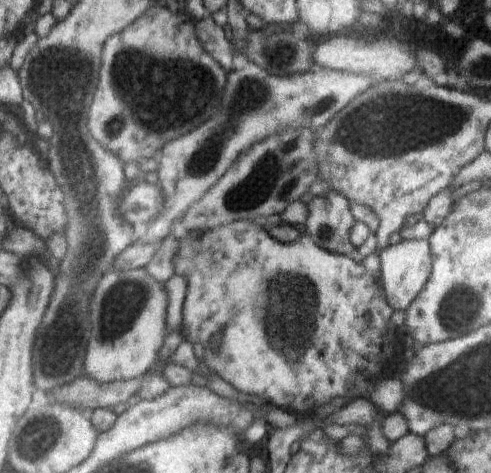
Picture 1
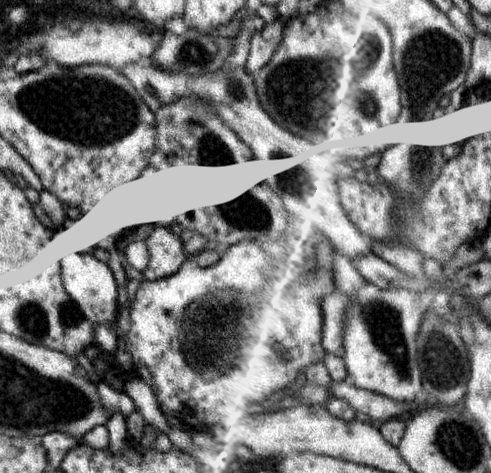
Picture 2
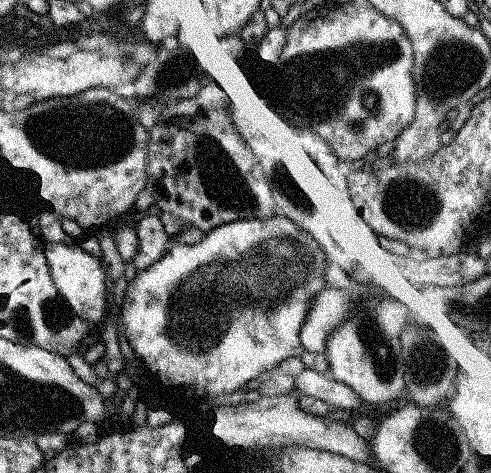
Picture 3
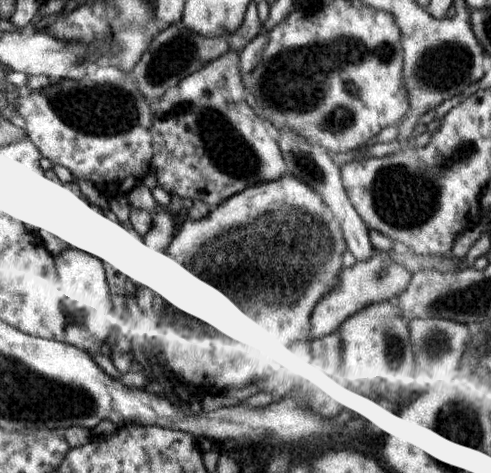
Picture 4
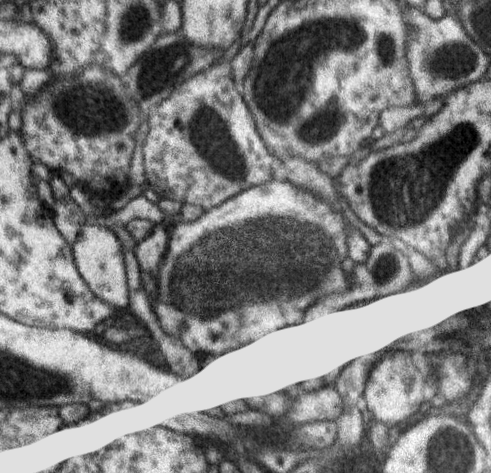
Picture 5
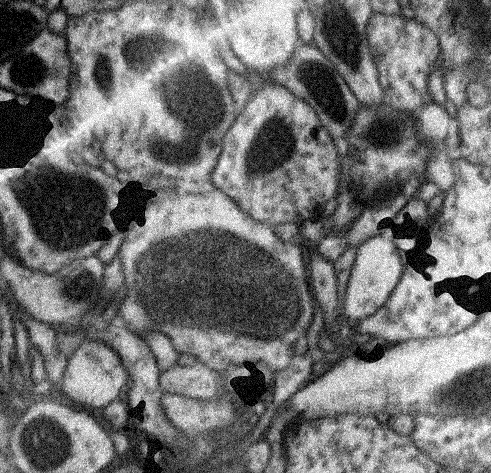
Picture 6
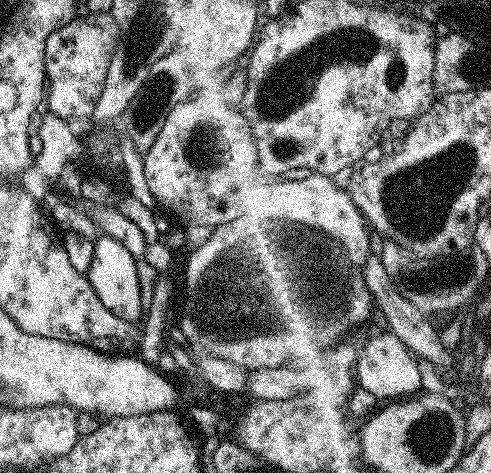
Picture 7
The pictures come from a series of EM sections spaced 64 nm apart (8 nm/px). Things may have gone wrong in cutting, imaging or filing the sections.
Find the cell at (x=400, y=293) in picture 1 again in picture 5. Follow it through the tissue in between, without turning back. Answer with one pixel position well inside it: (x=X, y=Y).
(x=98, y=255)

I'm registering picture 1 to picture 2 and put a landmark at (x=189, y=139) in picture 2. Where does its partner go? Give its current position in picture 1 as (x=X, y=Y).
(x=292, y=151)

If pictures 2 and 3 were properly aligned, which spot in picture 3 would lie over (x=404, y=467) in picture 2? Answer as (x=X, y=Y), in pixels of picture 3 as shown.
(x=382, y=465)

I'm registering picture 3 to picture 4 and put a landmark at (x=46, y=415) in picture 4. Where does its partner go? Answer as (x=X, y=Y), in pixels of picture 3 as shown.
(x=26, y=419)

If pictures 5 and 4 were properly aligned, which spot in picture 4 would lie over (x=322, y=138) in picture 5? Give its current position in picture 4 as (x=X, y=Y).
(x=328, y=134)

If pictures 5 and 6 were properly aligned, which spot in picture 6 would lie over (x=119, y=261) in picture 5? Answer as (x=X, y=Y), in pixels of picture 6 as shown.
(x=358, y=277)

